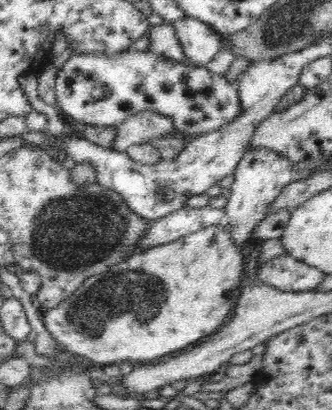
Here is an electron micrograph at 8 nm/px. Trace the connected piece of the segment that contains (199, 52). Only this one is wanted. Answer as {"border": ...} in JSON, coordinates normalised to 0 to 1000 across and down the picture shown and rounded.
{"border":[[[557,39],[515,59],[557,127],[563,163],[623,161],[669,117],[675,90],[599,46]]]}

